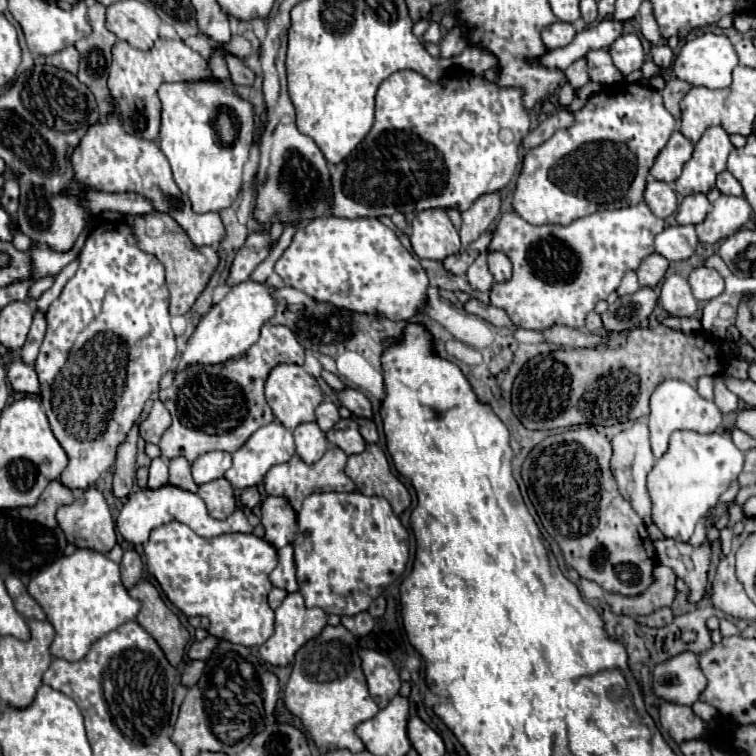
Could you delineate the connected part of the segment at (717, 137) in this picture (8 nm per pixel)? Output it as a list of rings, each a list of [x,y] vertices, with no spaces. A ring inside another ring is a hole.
[[[710,127],[694,145],[690,161],[676,179],[676,191],[686,197],[694,193],[708,193],[716,185],[716,177],[726,171],[726,159],[734,149],[730,135],[722,127]]]

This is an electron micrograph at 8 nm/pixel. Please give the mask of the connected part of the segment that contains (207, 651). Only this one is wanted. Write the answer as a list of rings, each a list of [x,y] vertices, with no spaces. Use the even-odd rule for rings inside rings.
[[[208,635],[206,639],[192,643],[192,647],[188,649],[188,657],[190,657],[190,659],[208,659],[208,657],[212,655],[212,651],[216,649],[218,643],[220,643],[218,637]]]

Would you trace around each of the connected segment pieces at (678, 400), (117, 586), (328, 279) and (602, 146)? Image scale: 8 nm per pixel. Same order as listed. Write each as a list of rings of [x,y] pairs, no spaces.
[[[664,381],[656,387],[656,391],[650,397],[650,417],[648,417],[648,427],[650,427],[650,447],[656,459],[660,459],[668,451],[668,441],[670,435],[678,429],[692,429],[696,433],[708,435],[718,431],[722,425],[722,413],[718,413],[718,407],[712,401],[706,401],[698,395],[696,389],[686,385],[684,381]]]
[[[76,549],[72,555],[60,557],[58,561],[54,561],[54,565],[46,567],[42,573],[38,573],[30,581],[28,593],[40,603],[40,607],[44,609],[48,621],[52,623],[52,627],[56,631],[50,653],[54,657],[60,657],[66,661],[80,661],[96,639],[104,637],[106,633],[114,631],[116,627],[124,625],[126,621],[134,621],[140,611],[140,603],[128,595],[126,587],[120,581],[120,565],[114,563],[112,559],[108,559],[104,553],[98,553],[94,549]]]
[[[320,217],[296,231],[290,247],[276,261],[274,271],[286,285],[356,313],[408,321],[428,305],[428,275],[400,243],[398,235],[378,219]]]
[[[620,81],[604,85],[600,93],[574,113],[578,121],[570,129],[560,129],[546,143],[530,149],[524,157],[522,173],[516,181],[514,211],[532,225],[570,225],[572,221],[592,215],[596,211],[624,209],[638,205],[644,199],[646,177],[658,153],[666,147],[672,131],[678,127],[674,117],[666,111],[662,95],[642,83]]]

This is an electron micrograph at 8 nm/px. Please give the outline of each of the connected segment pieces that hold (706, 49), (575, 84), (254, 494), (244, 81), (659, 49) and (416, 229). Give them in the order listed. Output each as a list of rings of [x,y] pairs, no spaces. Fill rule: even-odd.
[[[704,33],[698,35],[696,39],[690,39],[684,43],[680,49],[672,71],[678,79],[688,81],[694,87],[708,87],[708,89],[722,89],[732,83],[732,69],[738,65],[738,55],[734,45],[726,35],[716,35],[716,33]]]
[[[578,59],[578,61],[574,61],[566,71],[566,79],[568,79],[568,83],[572,85],[572,89],[576,91],[576,89],[580,89],[584,83],[588,83],[590,81],[590,77],[588,77],[588,71],[586,71],[586,61],[584,59]]]
[[[250,487],[246,489],[242,495],[240,495],[240,503],[248,509],[254,509],[258,503],[260,503],[260,491],[256,487]]]
[[[226,55],[226,63],[228,63],[234,85],[252,85],[254,83],[254,71],[242,59],[234,55]]]
[[[666,43],[654,45],[650,55],[652,55],[652,61],[654,61],[660,69],[668,69],[668,67],[672,65],[672,59],[674,59],[674,53],[672,53],[672,49],[670,49]]]
[[[428,209],[414,217],[410,233],[412,249],[420,259],[444,261],[460,249],[460,237],[446,211]]]

